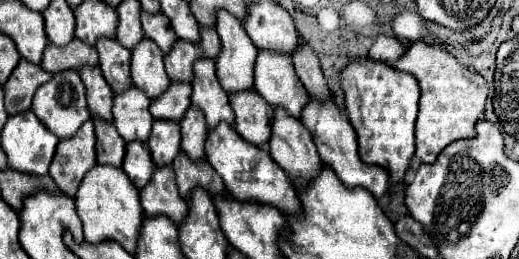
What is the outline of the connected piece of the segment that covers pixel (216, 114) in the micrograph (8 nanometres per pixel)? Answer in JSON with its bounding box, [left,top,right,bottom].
[191,60,235,128]

